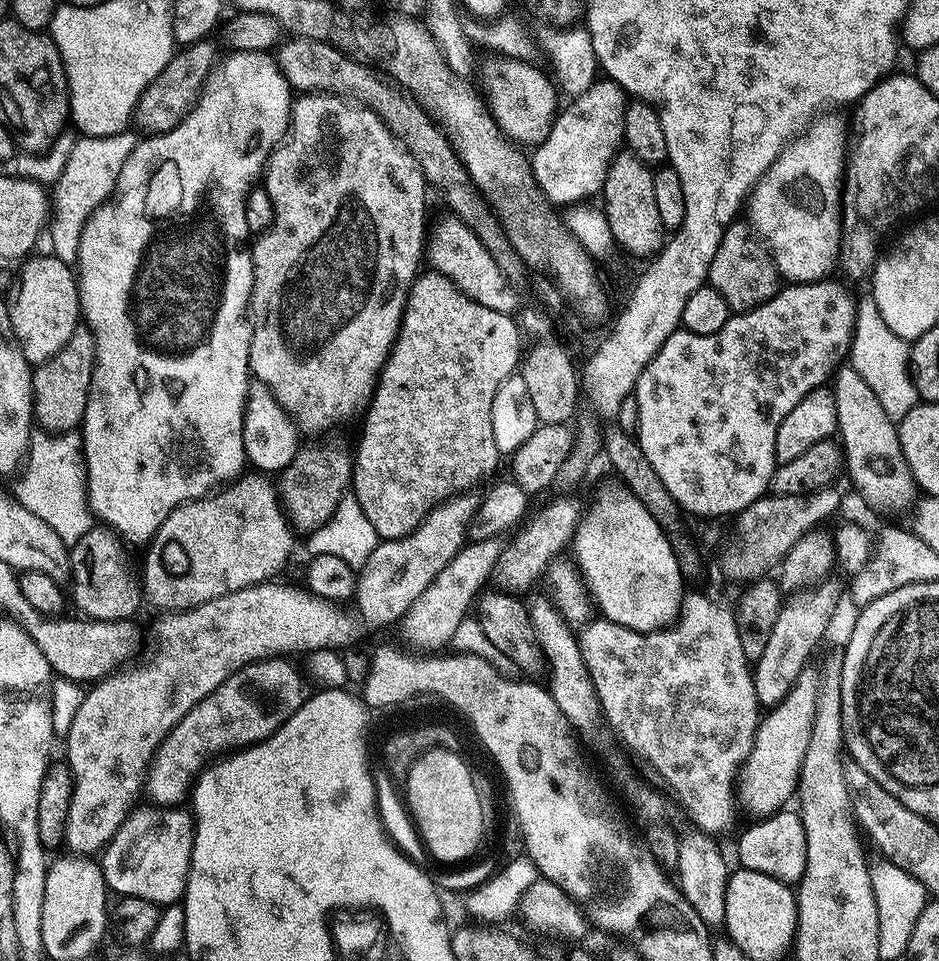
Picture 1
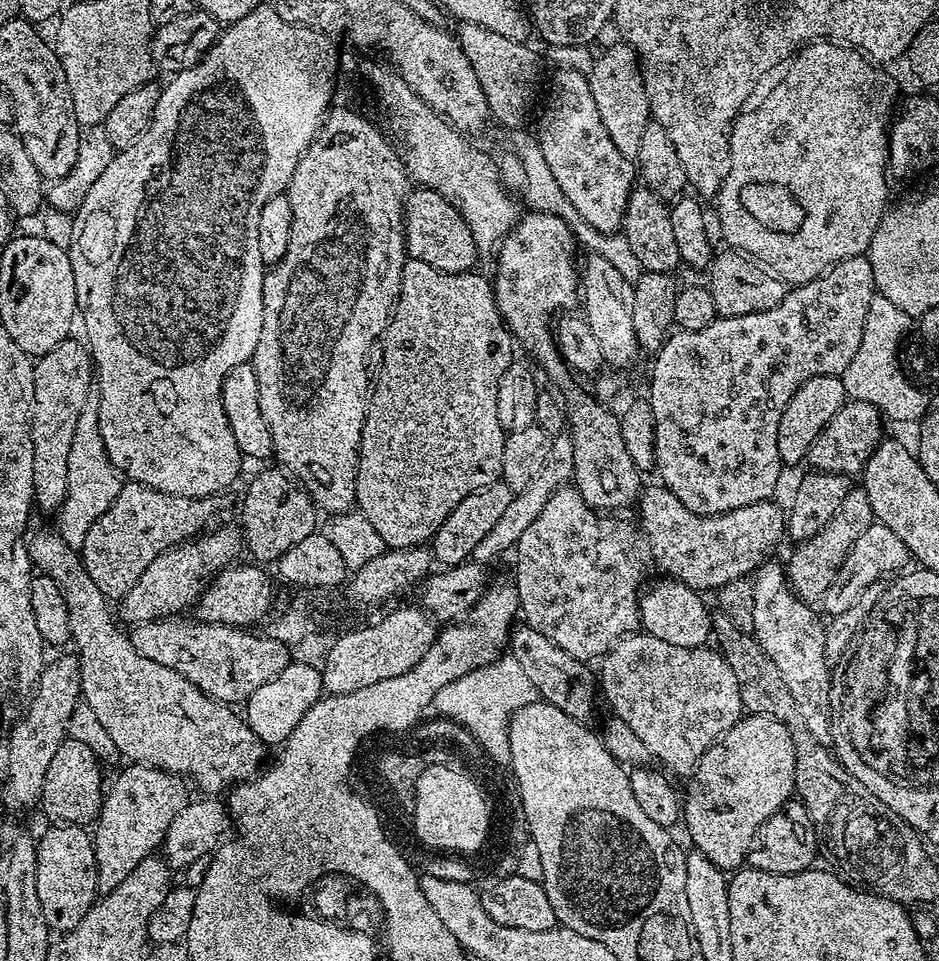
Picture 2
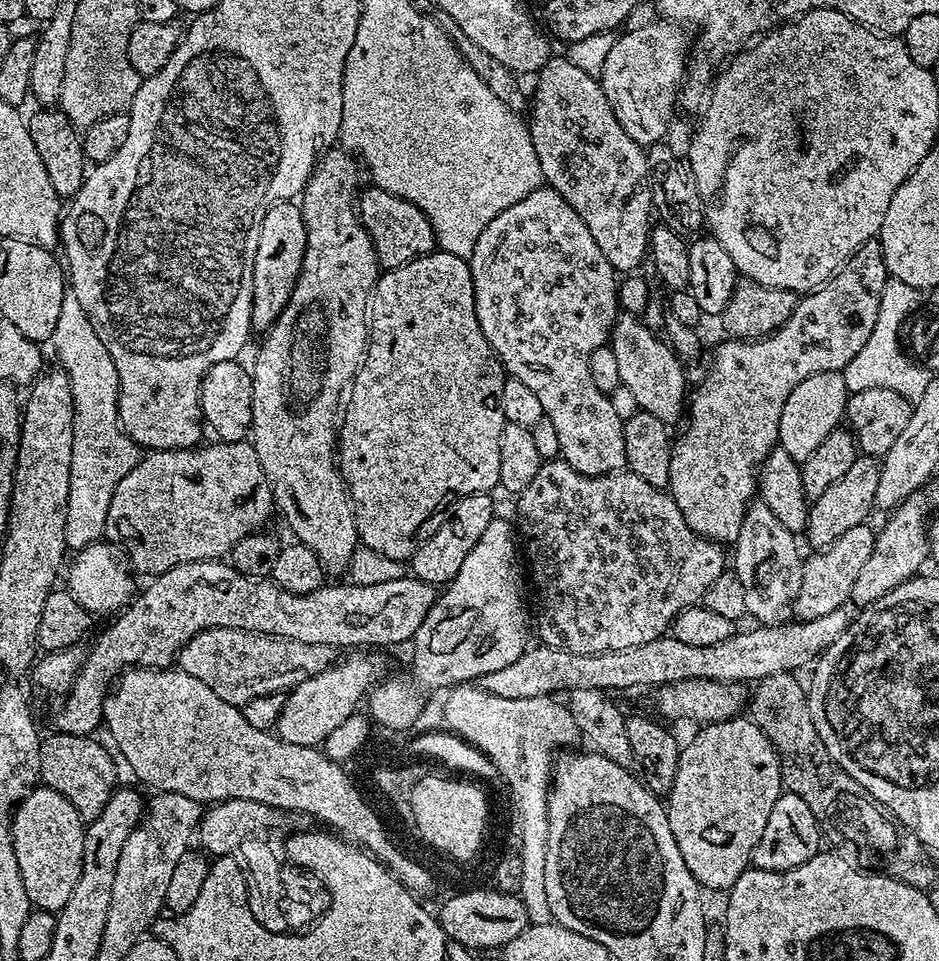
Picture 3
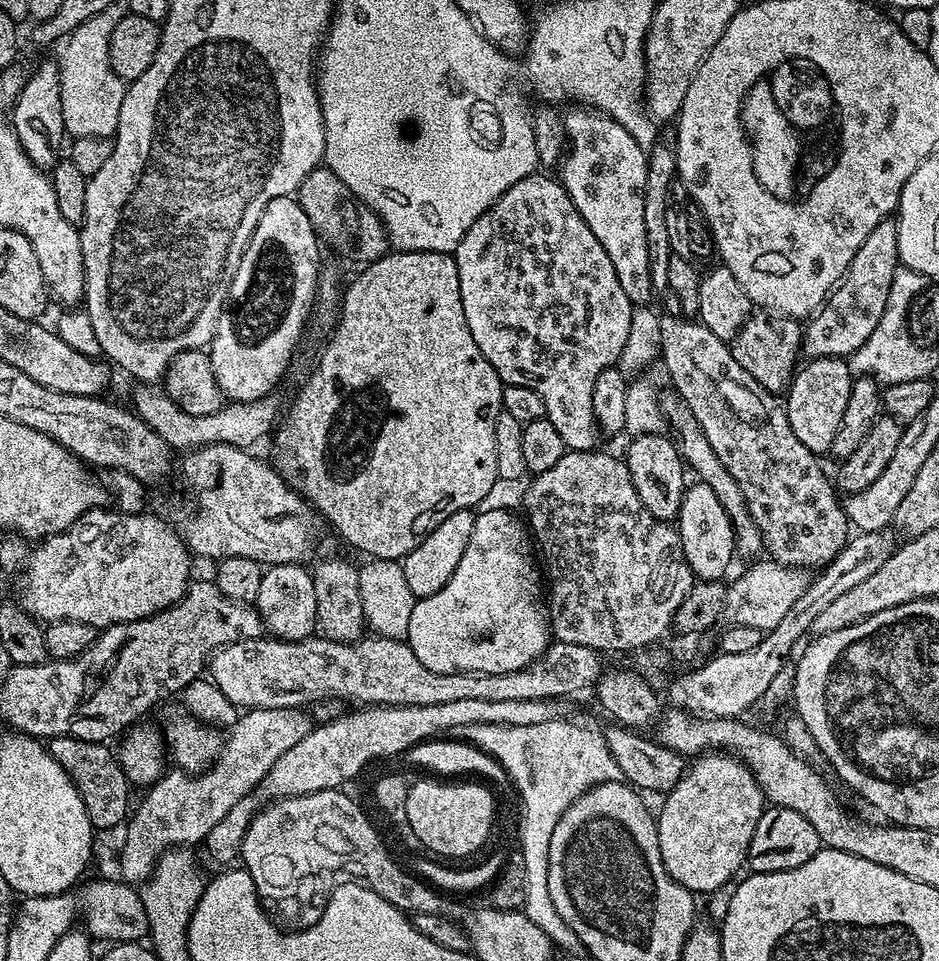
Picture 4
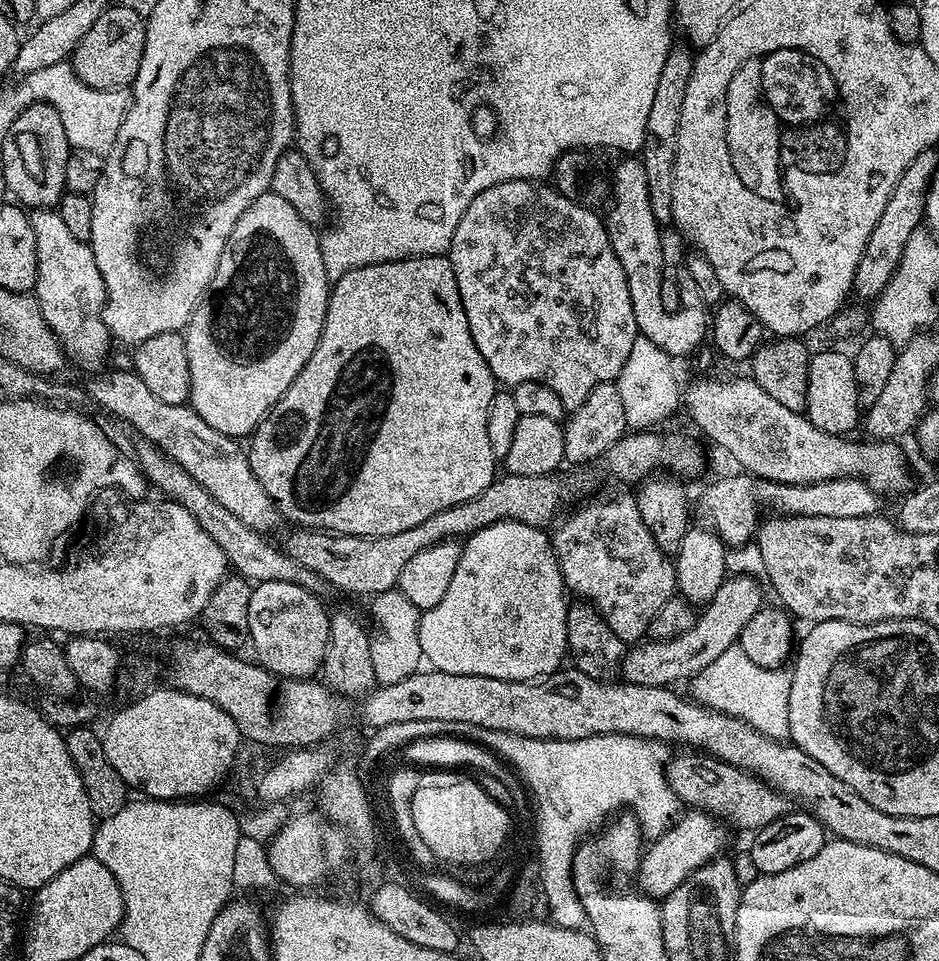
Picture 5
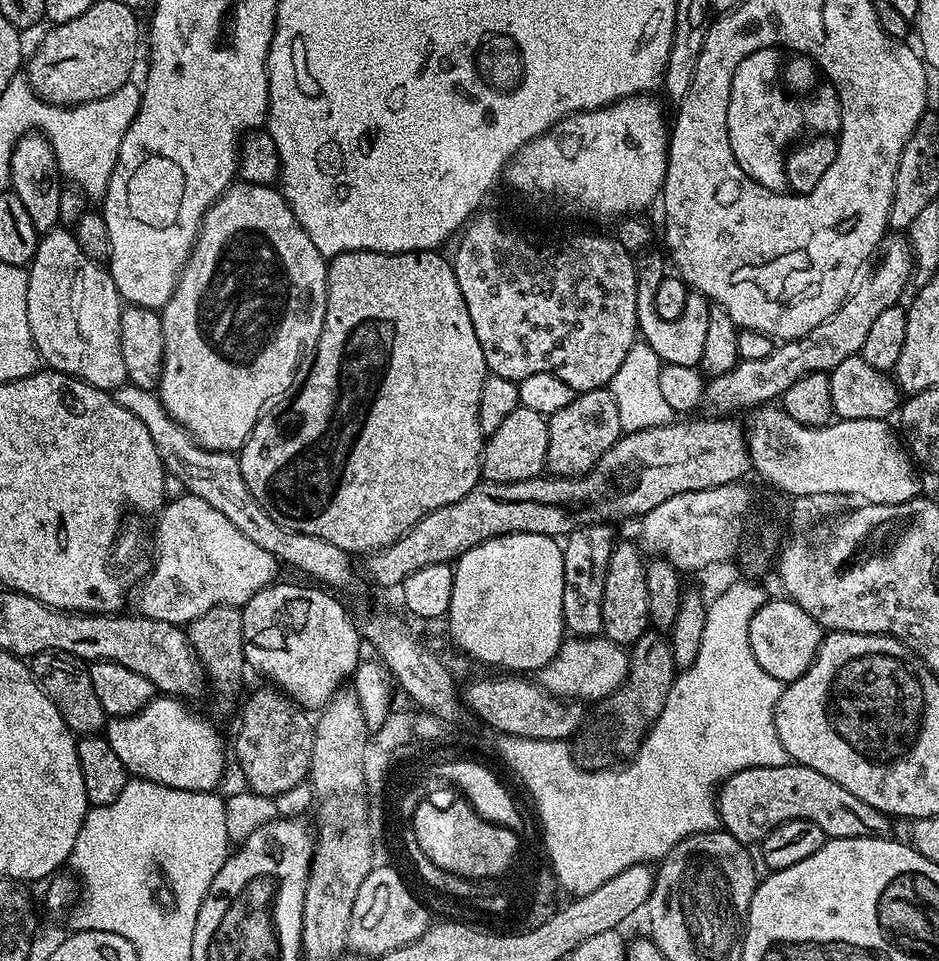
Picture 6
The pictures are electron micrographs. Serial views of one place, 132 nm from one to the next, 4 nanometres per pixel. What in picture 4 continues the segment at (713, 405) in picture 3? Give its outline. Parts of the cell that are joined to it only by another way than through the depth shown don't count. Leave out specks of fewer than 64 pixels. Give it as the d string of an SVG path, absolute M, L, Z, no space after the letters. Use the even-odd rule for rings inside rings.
M889 218L878 222L866 242L858 246L858 254L850 262L844 279L832 289L828 299L816 309L804 328L802 352L805 357L852 356L874 334L878 321L882 318L882 310L886 310L886 298L890 298L890 282L894 282L894 274L898 267L898 230L895 219ZM701 482L687 485L678 515L678 531L684 560L690 566L693 577L696 580L723 581L732 564L732 556L737 555L736 536L726 510L710 486Z

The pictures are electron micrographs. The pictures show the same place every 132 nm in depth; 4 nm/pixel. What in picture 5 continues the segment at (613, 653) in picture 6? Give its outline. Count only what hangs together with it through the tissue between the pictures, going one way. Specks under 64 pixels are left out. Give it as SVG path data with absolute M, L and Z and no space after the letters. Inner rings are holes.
M729 575L722 582L718 594L714 594L709 604L703 605L690 630L669 640L640 642L629 647L622 665L623 679L629 684L659 688L676 686L679 680L691 681L693 676L706 670L706 666L710 666L718 654L733 647L739 641L746 622L750 622L750 618L765 607L766 600L760 593L760 583L754 576Z

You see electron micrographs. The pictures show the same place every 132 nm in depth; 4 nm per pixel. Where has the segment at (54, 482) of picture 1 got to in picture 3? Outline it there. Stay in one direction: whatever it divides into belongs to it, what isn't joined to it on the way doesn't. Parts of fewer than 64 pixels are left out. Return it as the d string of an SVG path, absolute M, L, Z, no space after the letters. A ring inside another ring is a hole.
M65 291L61 310L58 313L58 326L54 326L54 334L50 341L56 347L56 356L60 359L59 367L69 378L70 390L73 392L73 452L70 454L70 488L69 506L66 510L66 542L69 549L79 550L97 543L105 535L106 514L110 510L110 498L114 498L114 490L118 490L118 482L134 470L134 466L142 459L142 449L120 423L120 379L114 366L114 358L110 358L110 350L102 346L102 338L94 330L86 310L82 310L82 302L78 302L78 294Z

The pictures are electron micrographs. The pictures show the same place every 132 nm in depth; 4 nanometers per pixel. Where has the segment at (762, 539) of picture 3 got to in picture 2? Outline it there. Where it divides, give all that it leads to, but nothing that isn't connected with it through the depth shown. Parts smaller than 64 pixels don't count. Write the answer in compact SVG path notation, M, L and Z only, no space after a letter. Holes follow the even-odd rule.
M767 564L760 565L752 576L752 614L750 617L750 625L753 636L758 641L759 645L762 646L765 654L774 662L778 670L781 671L782 678L785 679L786 686L789 687L790 694L793 695L795 705L798 706L799 716L802 718L804 725L810 734L813 734L814 738L818 738L823 744L829 745L832 741L831 728L829 726L829 694L828 689L830 687L830 664L825 658L825 636L823 623L818 622L813 612L810 610L811 605L806 603L799 598L796 593L791 589L791 585L788 583L787 571L783 565L780 566L767 566Z

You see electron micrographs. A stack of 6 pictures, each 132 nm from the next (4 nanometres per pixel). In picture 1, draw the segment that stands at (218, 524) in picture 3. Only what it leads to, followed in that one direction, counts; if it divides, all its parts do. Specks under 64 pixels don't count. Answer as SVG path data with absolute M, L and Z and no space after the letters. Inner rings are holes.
M93 526L89 532L82 534L77 544L71 545L72 573L75 583L80 583L84 608L90 612L88 614L92 620L126 620L135 617L136 607L142 604L141 581L132 580L128 556L119 539L121 537L111 527Z

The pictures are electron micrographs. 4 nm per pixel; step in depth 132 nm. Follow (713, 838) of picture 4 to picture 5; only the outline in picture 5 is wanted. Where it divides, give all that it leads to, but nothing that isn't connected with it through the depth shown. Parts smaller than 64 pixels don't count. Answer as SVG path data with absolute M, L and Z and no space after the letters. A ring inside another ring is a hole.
M688 810L683 813L661 836L655 837L652 844L643 849L640 857L638 888L645 896L663 898L673 892L694 870L706 866L721 855L728 844L725 821L701 810Z

